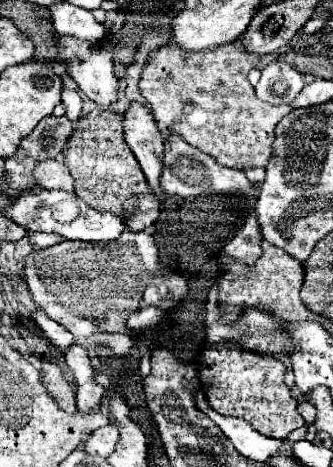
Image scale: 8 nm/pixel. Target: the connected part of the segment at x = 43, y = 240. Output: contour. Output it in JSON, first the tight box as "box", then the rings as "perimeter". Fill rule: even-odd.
{"box":[28,232,62,250],"perimeter":[[[36,232],[36,234],[28,234],[28,240],[30,244],[38,250],[38,248],[48,248],[48,246],[54,246],[58,242],[62,242],[62,238],[54,236],[54,234],[42,234],[42,232]]]}

